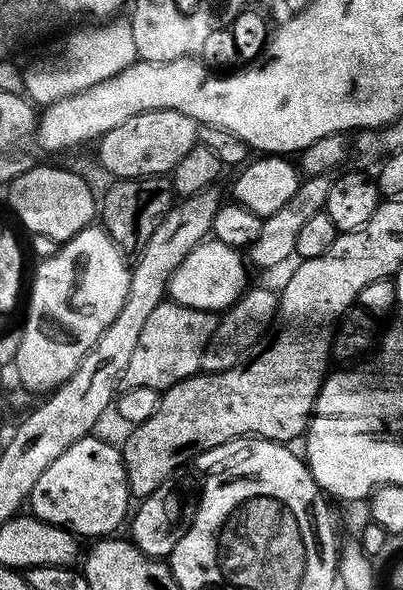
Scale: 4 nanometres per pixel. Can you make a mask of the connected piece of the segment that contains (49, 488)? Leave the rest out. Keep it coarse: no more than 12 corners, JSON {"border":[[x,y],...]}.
{"border":[[79,438],[37,476],[30,513],[90,540],[129,514],[120,447]]}

